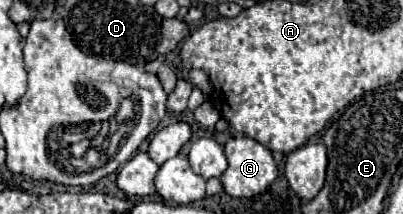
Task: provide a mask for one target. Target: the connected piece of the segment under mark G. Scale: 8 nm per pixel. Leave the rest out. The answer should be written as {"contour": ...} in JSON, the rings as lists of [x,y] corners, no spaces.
{"contour":[[[235,136],[225,144],[225,156],[229,166],[221,176],[221,184],[233,198],[257,196],[277,178],[271,150],[257,140]]]}

